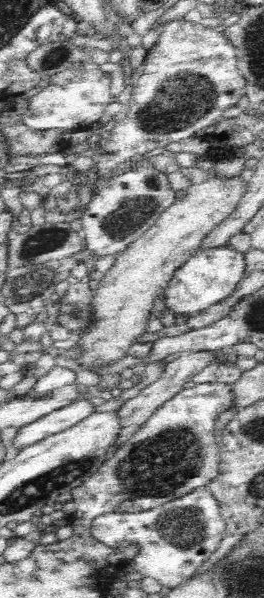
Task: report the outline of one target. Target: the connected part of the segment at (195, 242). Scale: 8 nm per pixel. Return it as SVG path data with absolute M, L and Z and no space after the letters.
M213 174L200 184L175 191L174 202L138 240L115 257L113 266L99 281L94 294L94 324L86 334L80 334L78 342L83 351L76 356L76 362L82 368L93 371L99 364L126 355L126 349L146 332L152 308L176 270L198 252L201 240L236 210L246 192L248 181L240 176L216 178Z

